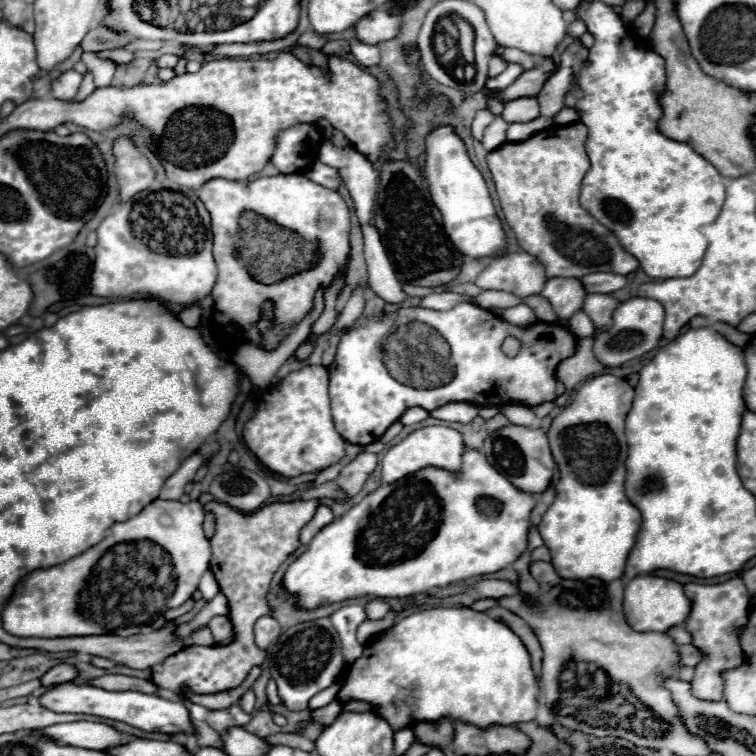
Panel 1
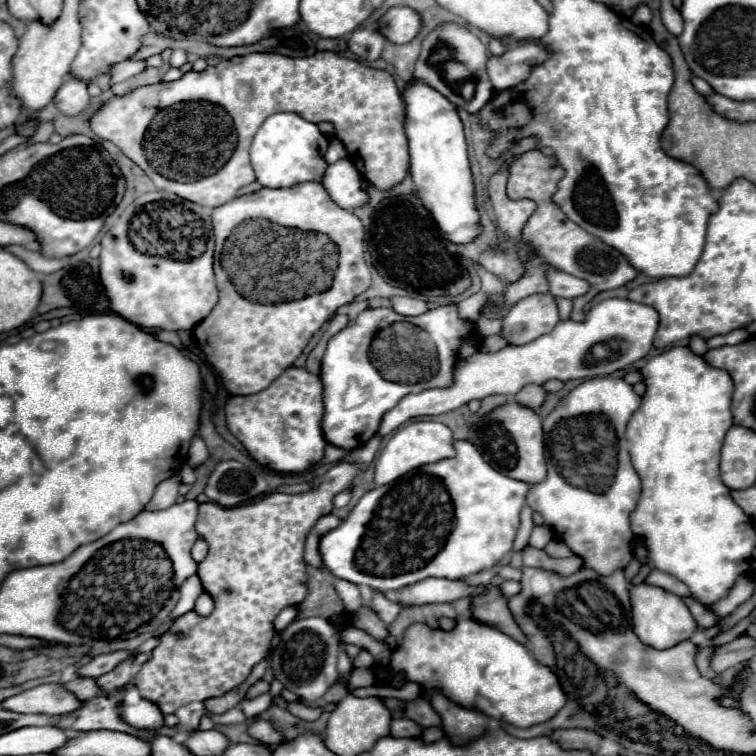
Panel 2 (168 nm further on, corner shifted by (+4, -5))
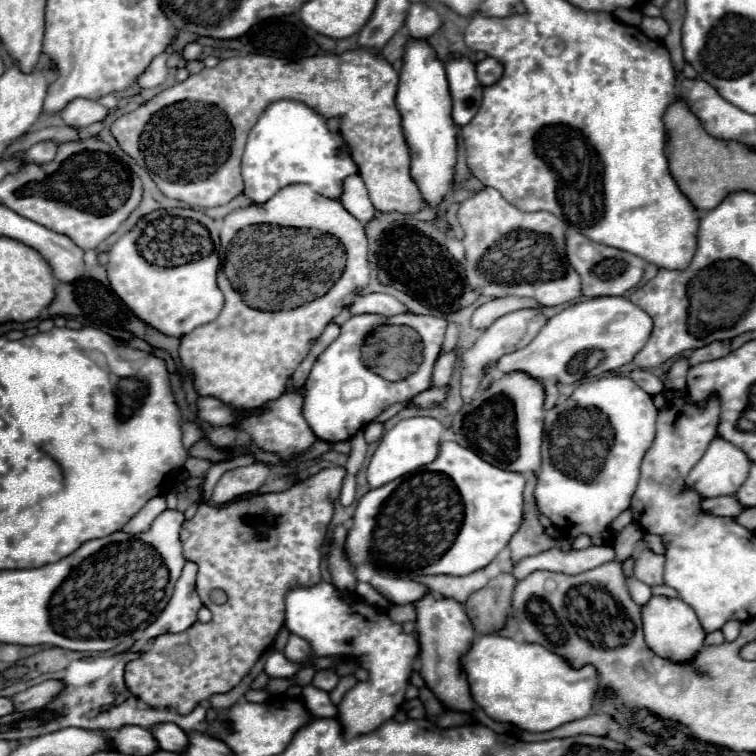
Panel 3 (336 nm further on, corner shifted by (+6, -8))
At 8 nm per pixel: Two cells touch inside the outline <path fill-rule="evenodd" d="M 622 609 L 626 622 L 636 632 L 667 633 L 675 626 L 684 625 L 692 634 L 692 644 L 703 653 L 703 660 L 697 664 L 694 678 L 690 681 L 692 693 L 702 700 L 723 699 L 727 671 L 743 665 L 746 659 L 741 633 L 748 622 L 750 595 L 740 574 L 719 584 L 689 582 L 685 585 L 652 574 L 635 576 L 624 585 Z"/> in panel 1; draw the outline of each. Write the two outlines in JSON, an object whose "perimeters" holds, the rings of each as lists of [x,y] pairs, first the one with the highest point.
{"perimeters":[[[[652,574],[635,576],[624,585],[624,599],[622,609],[626,622],[636,632],[667,633],[671,628],[685,625],[692,610],[691,601],[688,600],[683,585],[669,578],[660,578]]],[[[740,574],[719,584],[689,582],[683,585],[683,589],[692,606],[684,626],[692,634],[692,644],[703,653],[703,660],[697,664],[694,678],[690,681],[692,693],[702,700],[721,700],[727,671],[745,663],[741,633],[748,622],[750,595]]]]}

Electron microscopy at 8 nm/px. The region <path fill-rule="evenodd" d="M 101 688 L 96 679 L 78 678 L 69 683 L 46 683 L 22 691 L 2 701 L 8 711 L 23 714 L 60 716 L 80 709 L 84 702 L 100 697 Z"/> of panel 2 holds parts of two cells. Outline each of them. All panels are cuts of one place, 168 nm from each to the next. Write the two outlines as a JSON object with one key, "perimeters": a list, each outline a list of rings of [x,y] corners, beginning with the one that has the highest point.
{"perimeters":[[[[78,678],[69,683],[63,683],[64,688],[68,692],[72,692],[80,701],[87,702],[93,697],[100,697],[102,695],[101,688],[96,679],[92,678]]],[[[46,683],[22,691],[2,701],[1,706],[8,711],[23,714],[42,714],[60,716],[80,709],[80,701],[61,683]]]]}

